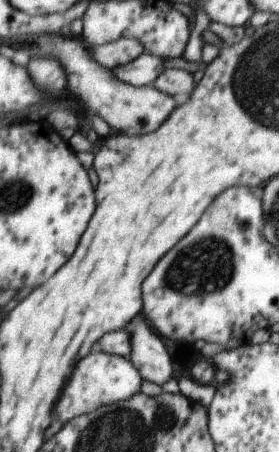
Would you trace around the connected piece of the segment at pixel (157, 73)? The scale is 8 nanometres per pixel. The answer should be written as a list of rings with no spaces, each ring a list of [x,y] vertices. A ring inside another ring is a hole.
[[[146,52],[131,64],[119,65],[119,68],[111,69],[115,77],[136,87],[154,85],[165,71],[165,59]]]

